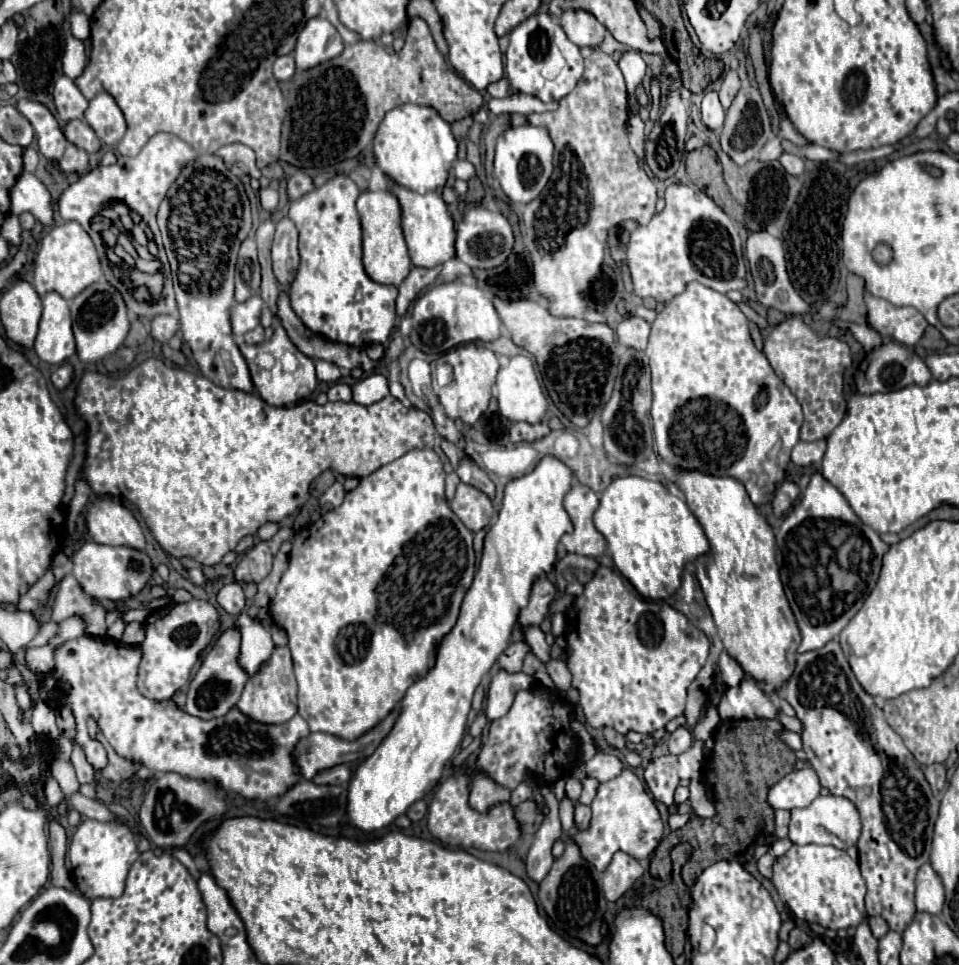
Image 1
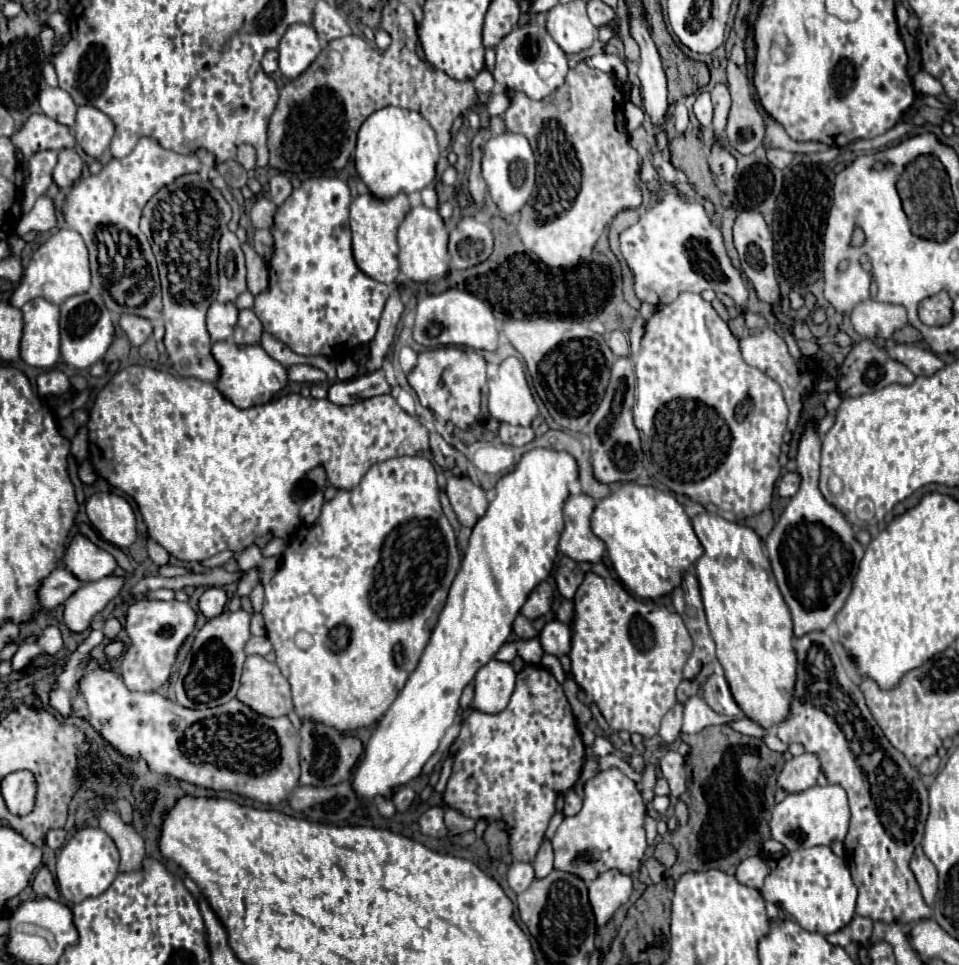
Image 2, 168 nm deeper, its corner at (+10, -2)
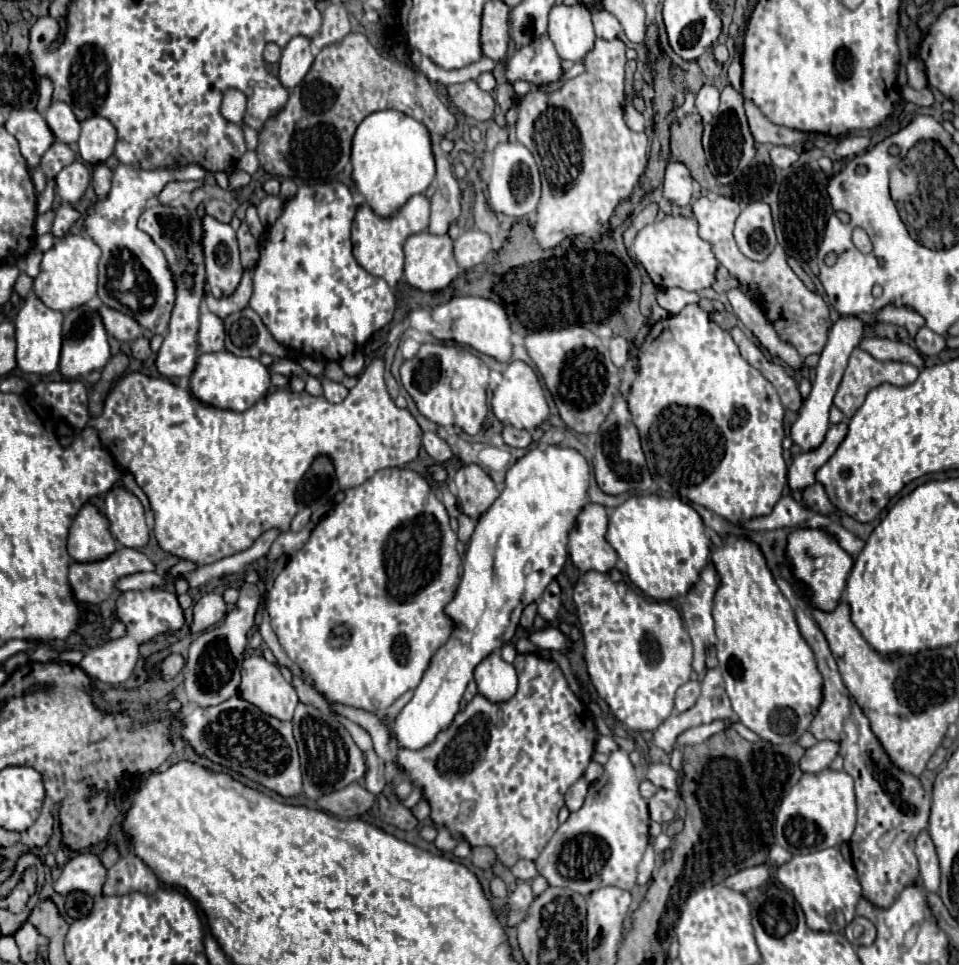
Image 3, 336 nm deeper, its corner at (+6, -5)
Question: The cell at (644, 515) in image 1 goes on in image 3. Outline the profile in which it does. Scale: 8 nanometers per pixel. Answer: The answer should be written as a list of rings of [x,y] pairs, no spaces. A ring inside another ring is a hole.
[[[631,496],[611,512],[607,542],[627,564],[627,576],[653,600],[671,600],[687,594],[711,554],[701,516],[676,496]]]

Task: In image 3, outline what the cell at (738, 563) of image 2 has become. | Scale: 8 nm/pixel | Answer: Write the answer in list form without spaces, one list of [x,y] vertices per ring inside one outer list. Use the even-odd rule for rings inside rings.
[[[727,536],[723,538],[723,546],[715,546],[711,560],[721,578],[721,586],[715,594],[713,604],[713,620],[717,634],[715,648],[731,706],[739,720],[763,740],[771,744],[793,744],[811,726],[813,714],[821,706],[823,698],[823,678],[817,668],[815,654],[805,642],[805,638],[801,638],[795,612],[775,584],[757,544],[745,538]]]

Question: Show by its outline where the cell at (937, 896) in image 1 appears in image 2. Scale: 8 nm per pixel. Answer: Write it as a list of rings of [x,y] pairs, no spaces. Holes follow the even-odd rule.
[[[921,847],[915,849],[915,855],[911,859],[911,871],[915,873],[915,879],[921,887],[921,895],[925,899],[925,903],[933,905],[933,899],[935,899],[935,893],[937,893],[937,869],[925,857]]]

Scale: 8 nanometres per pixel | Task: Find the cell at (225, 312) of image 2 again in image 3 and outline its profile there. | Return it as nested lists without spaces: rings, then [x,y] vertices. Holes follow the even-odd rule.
[[[213,312],[201,314],[199,332],[197,332],[199,352],[219,352],[223,350],[223,340],[225,340],[223,320]]]

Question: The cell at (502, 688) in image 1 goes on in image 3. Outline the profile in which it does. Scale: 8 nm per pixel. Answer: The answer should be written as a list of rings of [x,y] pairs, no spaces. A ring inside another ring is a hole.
[[[497,652],[483,658],[475,668],[475,682],[479,692],[491,702],[505,702],[517,690],[515,668],[505,662]]]

